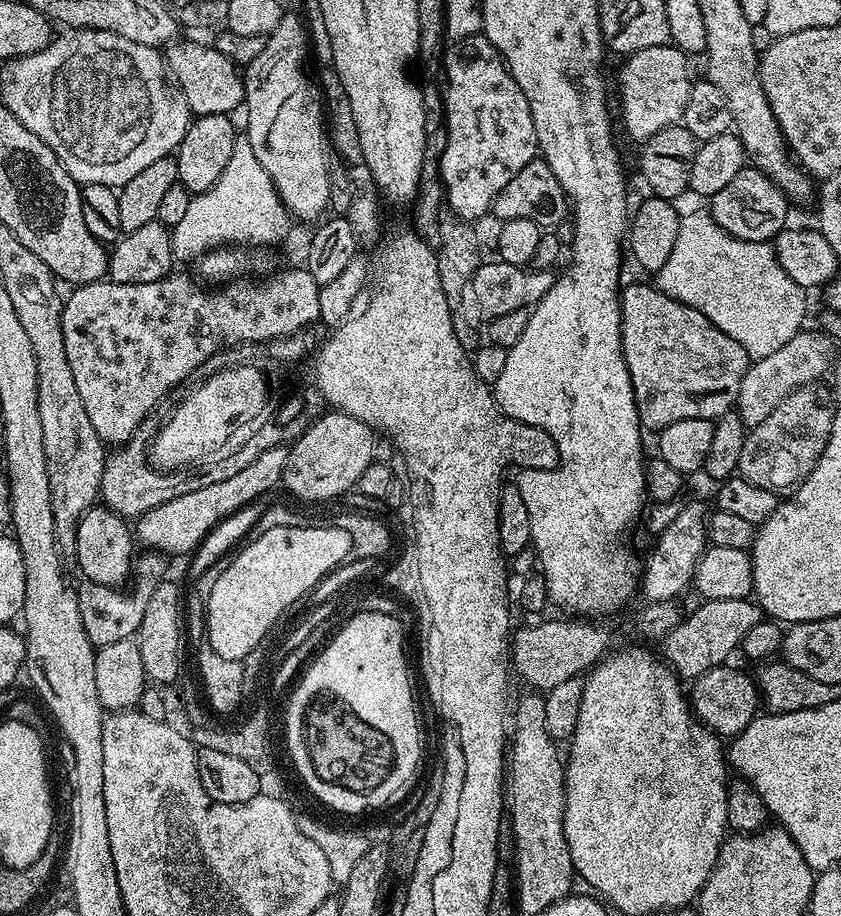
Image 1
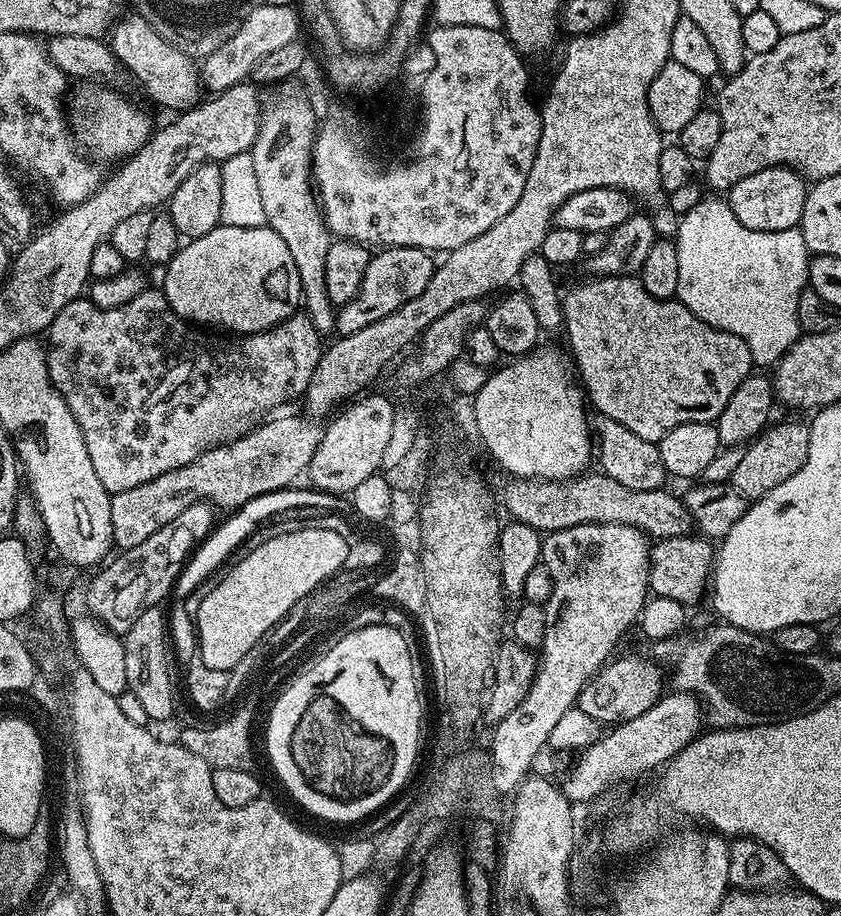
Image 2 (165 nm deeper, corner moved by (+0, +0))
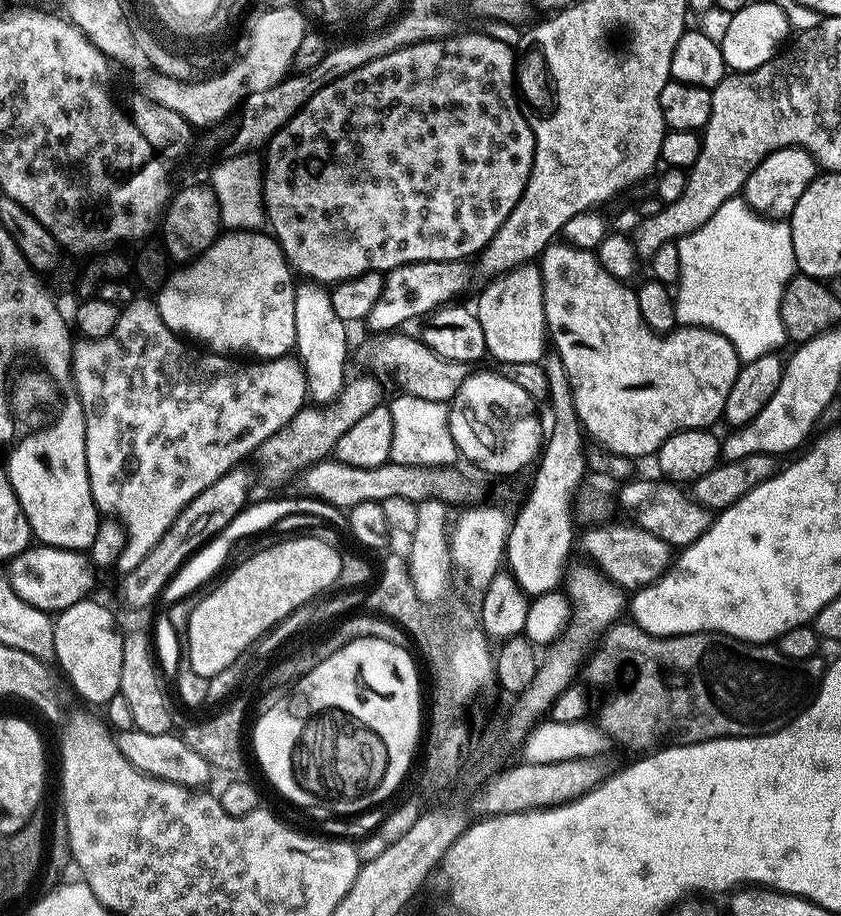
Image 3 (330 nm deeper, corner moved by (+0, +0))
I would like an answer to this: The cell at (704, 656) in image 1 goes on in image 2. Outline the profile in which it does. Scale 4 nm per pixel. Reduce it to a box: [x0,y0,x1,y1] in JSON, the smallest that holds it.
[576,656,666,726]

